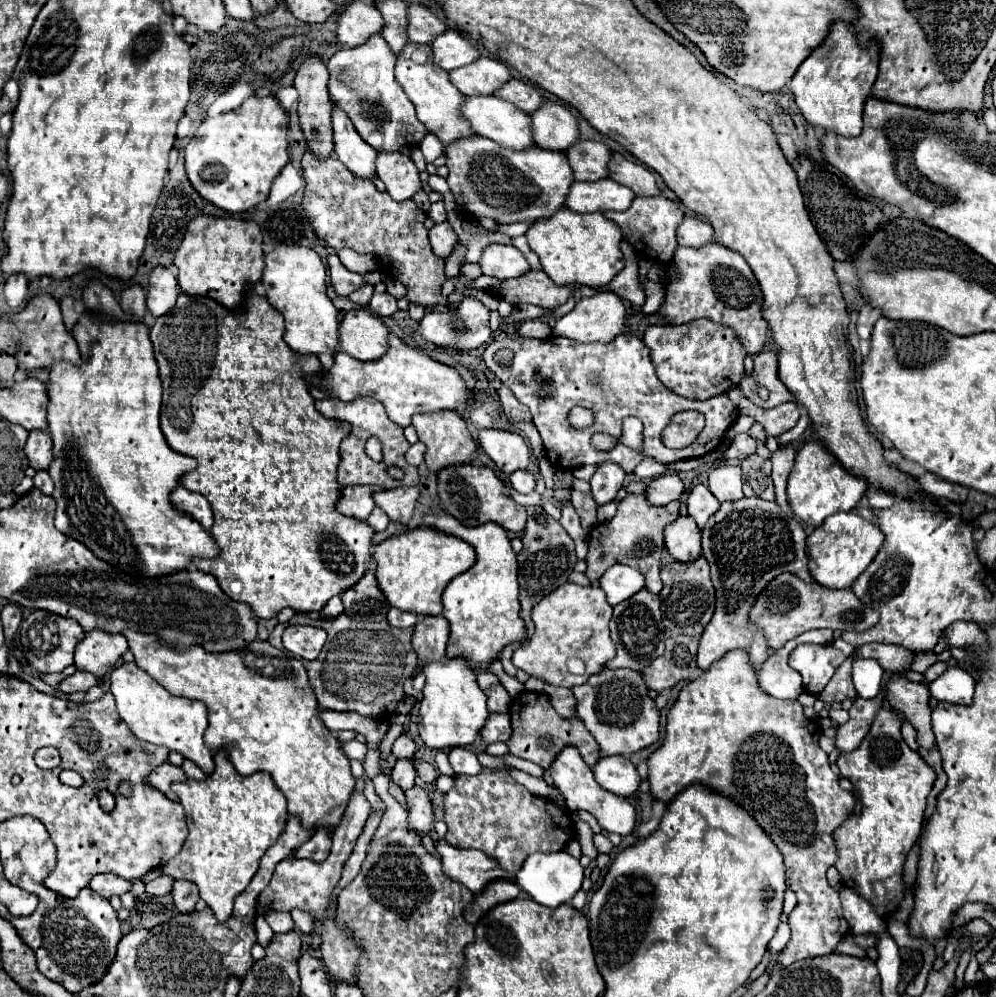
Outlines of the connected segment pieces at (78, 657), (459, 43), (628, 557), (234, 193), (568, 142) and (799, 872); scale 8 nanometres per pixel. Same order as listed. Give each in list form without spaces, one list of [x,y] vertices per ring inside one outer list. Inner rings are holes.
[[[92,630],[76,648],[74,666],[78,670],[92,672],[94,676],[102,678],[118,664],[126,650],[128,642],[122,634],[106,634],[100,630]]]
[[[446,30],[444,34],[440,34],[432,42],[432,52],[434,62],[448,72],[462,68],[480,56],[478,48],[470,40],[460,36],[456,30]]]
[[[628,494],[624,500],[618,502],[618,512],[610,522],[600,522],[590,530],[586,576],[592,582],[596,582],[610,566],[626,564],[640,570],[646,578],[646,588],[652,594],[658,594],[662,590],[660,554],[664,546],[664,528],[678,518],[680,506],[682,506],[680,502],[670,502],[666,506],[652,506],[642,494]]]
[[[250,96],[240,108],[208,118],[186,146],[186,176],[210,204],[230,214],[246,212],[268,198],[270,186],[288,164],[288,114],[274,96]]]
[[[546,100],[532,118],[534,140],[544,150],[566,152],[578,142],[578,120],[562,104]]]
[[[730,650],[724,654],[724,658],[716,660],[708,670],[704,670],[694,682],[680,690],[678,700],[668,712],[664,744],[648,758],[648,780],[654,798],[668,802],[686,786],[702,782],[716,792],[730,796],[744,810],[748,810],[784,854],[784,864],[788,870],[786,884],[796,892],[798,904],[788,914],[792,938],[778,956],[780,968],[804,958],[832,954],[836,944],[848,932],[848,922],[842,918],[838,890],[828,884],[826,870],[836,862],[832,832],[850,816],[854,808],[854,794],[840,788],[838,774],[830,770],[828,756],[818,746],[820,732],[816,730],[820,730],[820,726],[804,716],[802,704],[798,700],[776,700],[758,686],[756,668],[750,664],[748,652]]]

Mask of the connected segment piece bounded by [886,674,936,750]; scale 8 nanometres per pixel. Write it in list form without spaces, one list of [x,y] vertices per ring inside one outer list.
[[[892,674],[886,684],[886,698],[890,706],[906,716],[906,720],[916,728],[916,740],[922,748],[932,748],[936,744],[932,722],[930,722],[930,706],[928,706],[928,686],[910,682],[902,674]]]

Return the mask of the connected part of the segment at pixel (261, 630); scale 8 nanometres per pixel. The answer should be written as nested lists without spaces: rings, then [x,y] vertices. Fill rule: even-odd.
[[[276,618],[270,620],[258,620],[258,640],[266,640],[270,636],[270,632],[274,630],[274,626],[278,624]]]

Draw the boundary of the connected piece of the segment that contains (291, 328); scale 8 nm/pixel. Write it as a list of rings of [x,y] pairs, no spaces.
[[[278,246],[266,254],[262,294],[286,320],[286,344],[298,354],[334,354],[338,346],[338,310],[326,294],[326,268],[320,256],[306,246]]]

